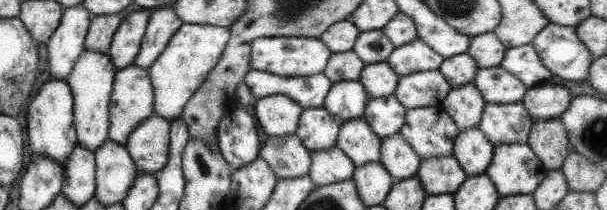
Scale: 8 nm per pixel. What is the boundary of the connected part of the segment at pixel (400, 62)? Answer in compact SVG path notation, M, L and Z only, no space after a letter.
M419 38L394 48L386 62L397 76L410 75L419 71L435 71L443 57L437 55Z

